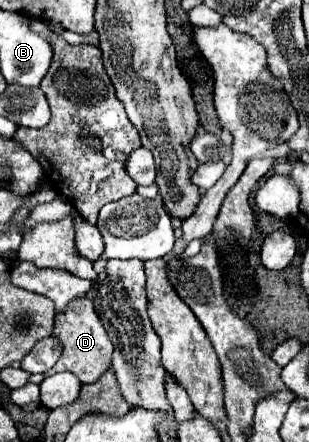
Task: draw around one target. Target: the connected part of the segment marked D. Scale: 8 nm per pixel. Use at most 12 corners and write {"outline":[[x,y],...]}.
{"outline":[[89,298],[55,318],[63,344],[49,374],[83,384],[111,368],[113,344]]}

